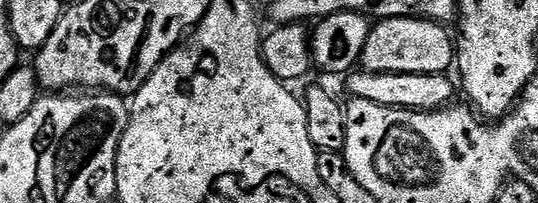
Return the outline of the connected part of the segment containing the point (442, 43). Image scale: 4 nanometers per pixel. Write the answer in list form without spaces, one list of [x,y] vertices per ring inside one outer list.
[[[423,19],[378,21],[366,40],[360,65],[366,72],[446,73],[455,62],[455,42],[444,25]]]

